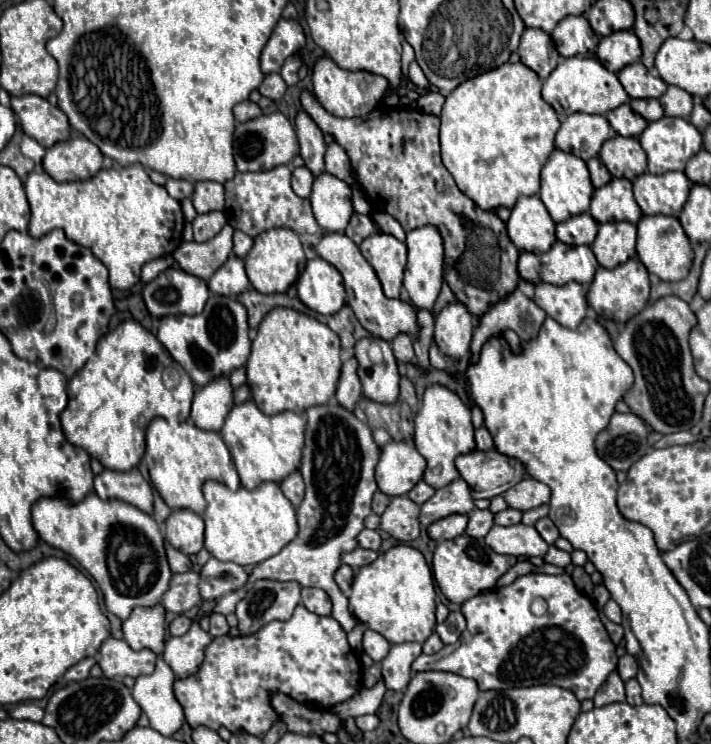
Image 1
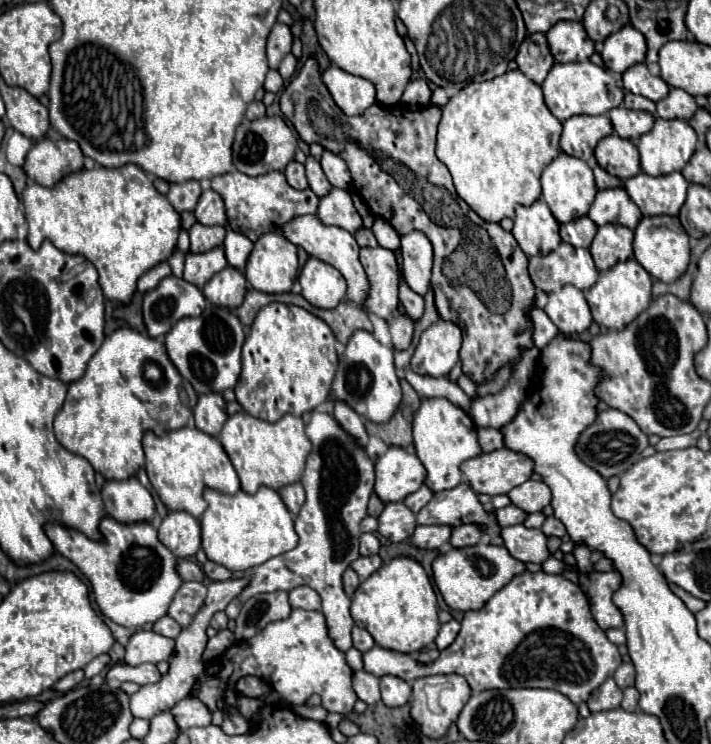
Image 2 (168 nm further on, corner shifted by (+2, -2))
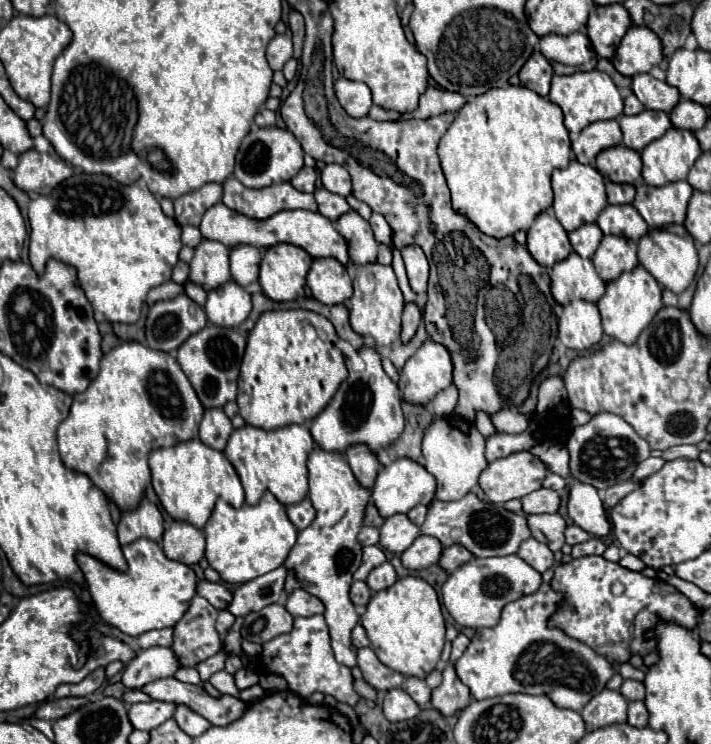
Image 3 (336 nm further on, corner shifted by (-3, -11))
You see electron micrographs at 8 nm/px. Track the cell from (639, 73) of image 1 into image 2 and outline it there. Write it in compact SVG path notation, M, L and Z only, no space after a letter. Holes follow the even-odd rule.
M638 63L638 65L632 65L630 69L624 71L624 89L630 91L630 93L636 93L636 95L642 95L650 101L660 101L668 95L670 87L664 83L662 77L654 77L648 67L644 63Z

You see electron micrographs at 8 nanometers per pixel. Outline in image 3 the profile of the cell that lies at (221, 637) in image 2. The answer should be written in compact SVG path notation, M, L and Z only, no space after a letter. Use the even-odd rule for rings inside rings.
M171 648L139 650L123 670L123 684L127 688L141 688L147 682L173 676L179 666L179 658Z

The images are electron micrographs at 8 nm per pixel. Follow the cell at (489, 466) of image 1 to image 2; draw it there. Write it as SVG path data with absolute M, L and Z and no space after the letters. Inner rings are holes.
M502 447L464 461L460 469L476 493L502 495L532 477L534 461L522 453Z

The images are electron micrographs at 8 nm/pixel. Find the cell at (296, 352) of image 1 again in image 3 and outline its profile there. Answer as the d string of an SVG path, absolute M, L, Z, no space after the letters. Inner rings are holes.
M263 312L249 332L247 350L241 362L237 394L241 418L263 430L311 422L331 402L331 396L335 396L339 384L347 378L345 358L337 348L337 340L333 324L315 312Z

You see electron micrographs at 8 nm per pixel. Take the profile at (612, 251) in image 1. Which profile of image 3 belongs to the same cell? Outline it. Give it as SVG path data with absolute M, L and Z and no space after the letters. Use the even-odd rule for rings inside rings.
M603 236L601 244L591 260L597 268L597 274L605 282L611 282L621 272L629 272L635 266L639 266L637 244L623 236Z

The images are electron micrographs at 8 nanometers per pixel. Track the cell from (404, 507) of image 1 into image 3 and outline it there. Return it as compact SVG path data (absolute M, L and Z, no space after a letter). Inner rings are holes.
M395 514L385 520L381 526L381 546L387 548L389 552L403 554L413 540L419 536L419 526L415 526L407 514Z

